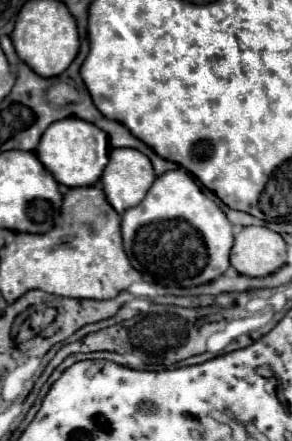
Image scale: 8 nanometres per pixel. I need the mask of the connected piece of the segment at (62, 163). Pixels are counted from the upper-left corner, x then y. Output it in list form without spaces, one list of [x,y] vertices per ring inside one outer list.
[[[67,117],[47,127],[35,153],[61,185],[87,187],[99,181],[109,161],[108,136],[93,123],[87,123],[77,117]]]

